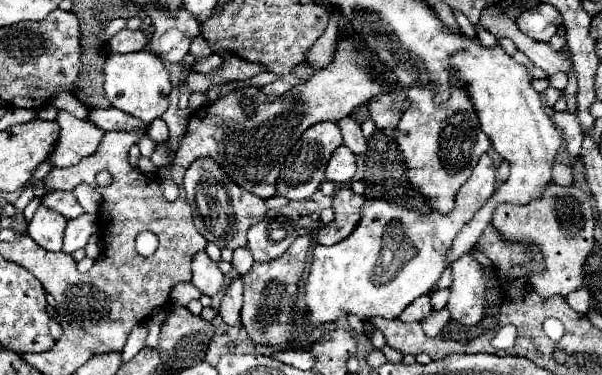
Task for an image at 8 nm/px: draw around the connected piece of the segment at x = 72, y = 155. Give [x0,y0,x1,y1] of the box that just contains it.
[49,110,103,166]

